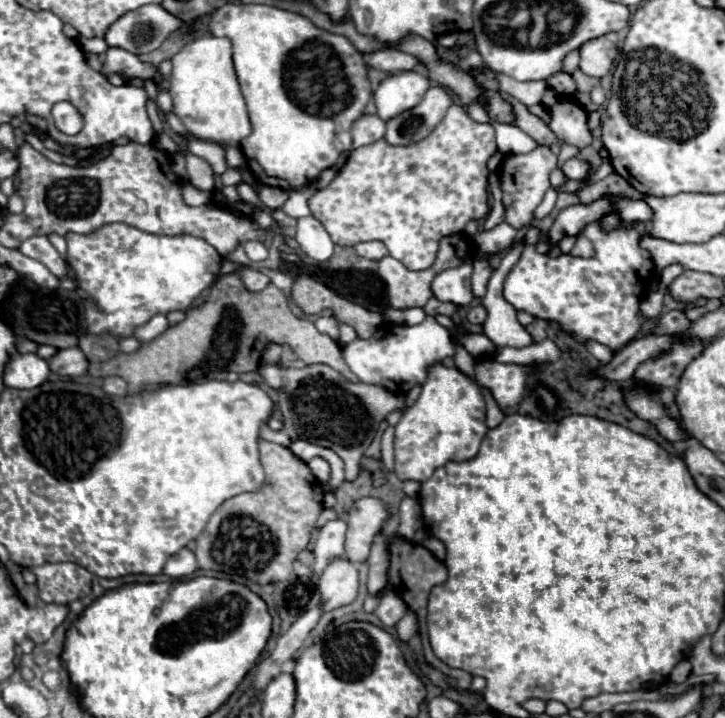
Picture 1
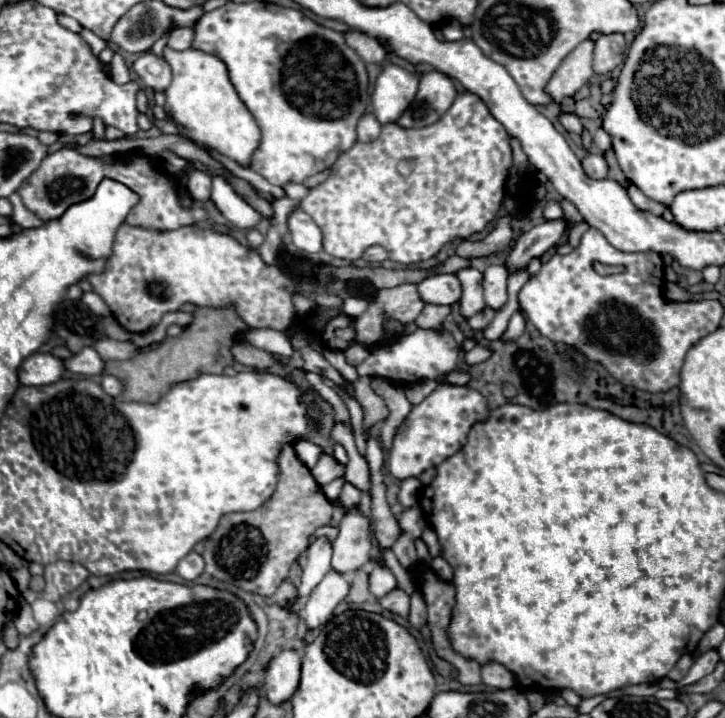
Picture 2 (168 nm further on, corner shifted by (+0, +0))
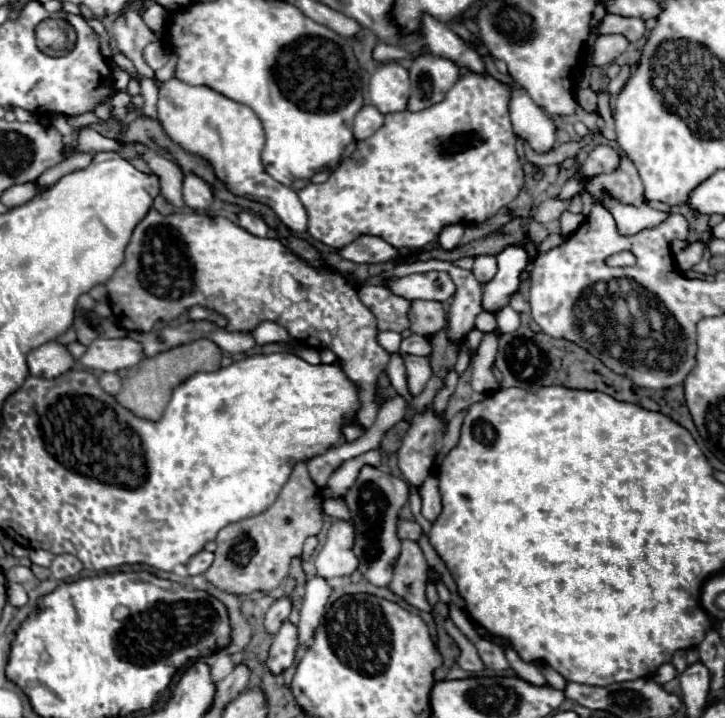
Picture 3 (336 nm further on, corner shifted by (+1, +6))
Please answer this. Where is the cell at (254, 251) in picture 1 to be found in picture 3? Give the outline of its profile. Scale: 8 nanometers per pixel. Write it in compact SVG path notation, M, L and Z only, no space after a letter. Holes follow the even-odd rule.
M241 212L239 214L239 226L245 228L247 232L251 232L253 236L259 236L259 238L265 238L267 236L267 224L263 222L263 218L259 216L253 216L249 212Z

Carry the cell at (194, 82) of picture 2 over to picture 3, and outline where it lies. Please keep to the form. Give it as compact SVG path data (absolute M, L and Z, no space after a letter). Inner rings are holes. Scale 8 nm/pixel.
M179 78L161 84L158 100L158 121L171 140L181 144L187 152L207 158L217 178L233 194L271 206L289 230L297 234L307 232L307 212L295 190L273 180L261 164L265 134L261 120L249 106L233 102L209 86L191 86Z

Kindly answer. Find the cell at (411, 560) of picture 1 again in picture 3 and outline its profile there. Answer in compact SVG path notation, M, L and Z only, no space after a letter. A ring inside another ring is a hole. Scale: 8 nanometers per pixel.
M445 618L443 628L445 628L445 632L455 640L455 644L457 644L459 650L461 650L459 666L461 666L463 670L467 670L467 672L481 672L485 666L483 666L483 662L481 662L481 658L479 658L479 652L477 652L475 644L453 624L451 618Z

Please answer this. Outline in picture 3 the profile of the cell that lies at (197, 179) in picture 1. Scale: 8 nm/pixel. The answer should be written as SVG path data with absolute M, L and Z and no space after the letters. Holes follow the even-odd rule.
M189 172L183 180L183 200L193 210L207 210L213 204L211 186L201 176Z

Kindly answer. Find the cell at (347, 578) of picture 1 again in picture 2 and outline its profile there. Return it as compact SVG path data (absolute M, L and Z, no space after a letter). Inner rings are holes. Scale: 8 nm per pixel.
M330 570L322 582L314 588L302 618L306 622L308 628L318 628L322 624L326 624L334 612L334 608L348 596L350 590L350 582L344 574L338 574L334 570Z

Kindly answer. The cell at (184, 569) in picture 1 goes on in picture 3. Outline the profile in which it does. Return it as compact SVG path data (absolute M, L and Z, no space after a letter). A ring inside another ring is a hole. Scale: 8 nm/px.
M201 550L199 554L195 554L195 556L187 562L187 570L189 570L191 576L197 576L197 574L203 574L203 572L209 568L211 562L213 562L213 554Z

